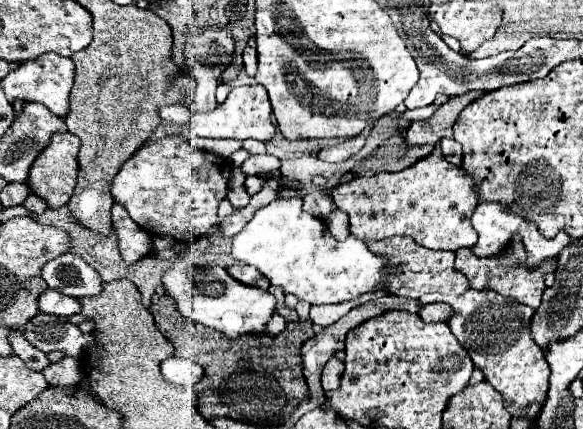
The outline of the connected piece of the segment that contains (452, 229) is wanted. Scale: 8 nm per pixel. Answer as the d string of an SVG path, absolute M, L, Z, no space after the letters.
M436 148L430 156L418 160L414 166L400 172L382 172L370 178L354 178L352 182L340 184L328 190L334 198L336 208L342 208L350 216L350 234L358 240L384 240L390 236L412 236L418 246L430 250L458 250L462 246L474 246L478 234L470 224L470 216L478 204L478 192L474 188L472 178L458 168L452 166L440 148Z

